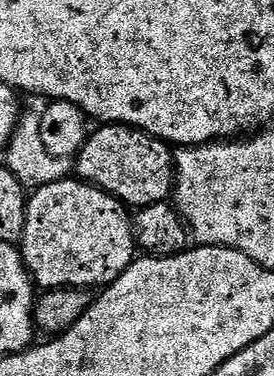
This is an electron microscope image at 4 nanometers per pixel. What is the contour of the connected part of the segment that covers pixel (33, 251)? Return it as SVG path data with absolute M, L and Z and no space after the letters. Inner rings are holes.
M74 176L37 187L26 204L26 219L20 239L22 261L30 271L31 279L42 288L93 288L115 282L136 258L134 224L131 215L126 213L127 207L117 198Z

